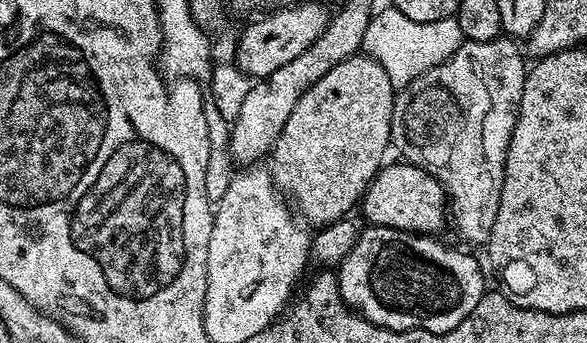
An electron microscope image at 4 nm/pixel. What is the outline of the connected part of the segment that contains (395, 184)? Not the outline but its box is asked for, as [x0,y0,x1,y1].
[361,162,449,234]

